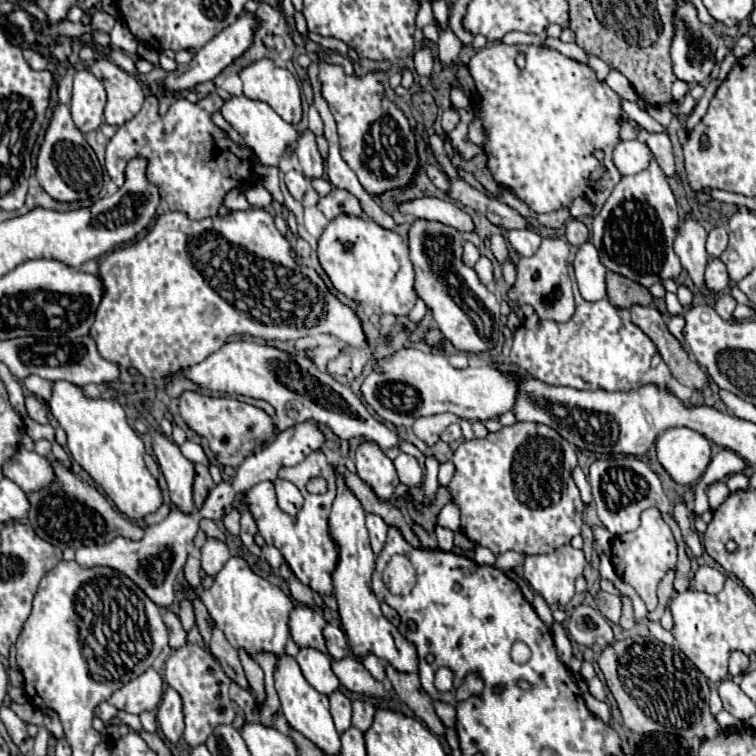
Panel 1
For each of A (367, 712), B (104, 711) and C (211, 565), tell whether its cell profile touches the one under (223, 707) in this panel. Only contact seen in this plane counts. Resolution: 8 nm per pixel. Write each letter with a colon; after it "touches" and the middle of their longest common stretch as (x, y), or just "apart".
A: apart
B: apart
C: apart

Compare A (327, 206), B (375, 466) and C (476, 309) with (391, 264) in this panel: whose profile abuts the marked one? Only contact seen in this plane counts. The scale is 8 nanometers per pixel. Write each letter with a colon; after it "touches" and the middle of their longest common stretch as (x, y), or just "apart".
A: touches (347, 214)
B: apart
C: touches (412, 267)

